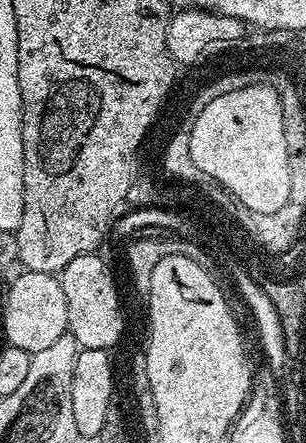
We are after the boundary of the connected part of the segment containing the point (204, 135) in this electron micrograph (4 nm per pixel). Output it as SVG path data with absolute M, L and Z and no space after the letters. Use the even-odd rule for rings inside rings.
M255 81L250 87L208 100L193 124L189 152L193 163L203 173L207 173L215 183L221 184L234 199L249 209L257 209L258 213L276 213L289 199L289 153L285 141L282 101L274 86L266 87Z

